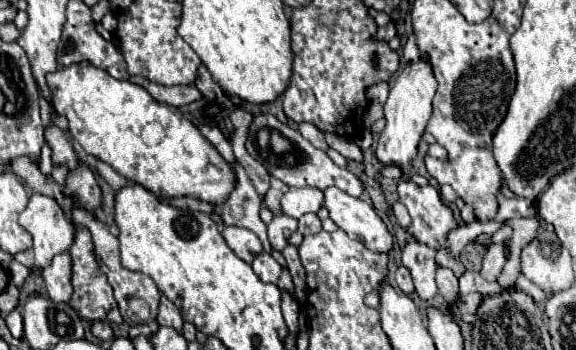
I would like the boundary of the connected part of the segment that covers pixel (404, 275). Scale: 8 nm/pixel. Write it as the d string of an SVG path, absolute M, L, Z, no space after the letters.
M399 266L397 272L395 272L395 280L397 280L397 286L405 292L405 294L413 294L415 292L415 286L413 286L413 280L411 280L411 274L407 268Z

